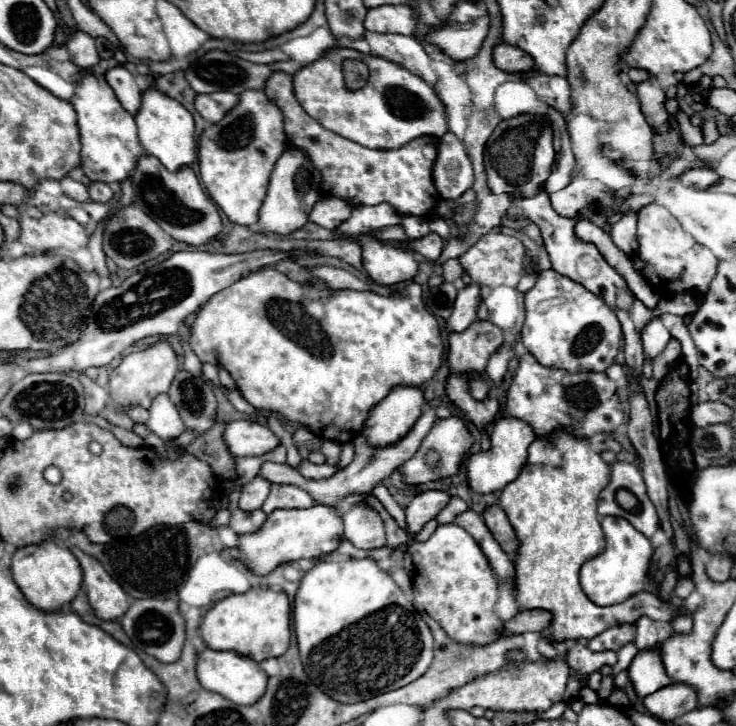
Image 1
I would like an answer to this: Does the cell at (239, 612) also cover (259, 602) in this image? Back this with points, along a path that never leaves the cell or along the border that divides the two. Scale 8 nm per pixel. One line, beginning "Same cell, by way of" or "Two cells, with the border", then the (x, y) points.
Same cell, by way of (251, 611)

